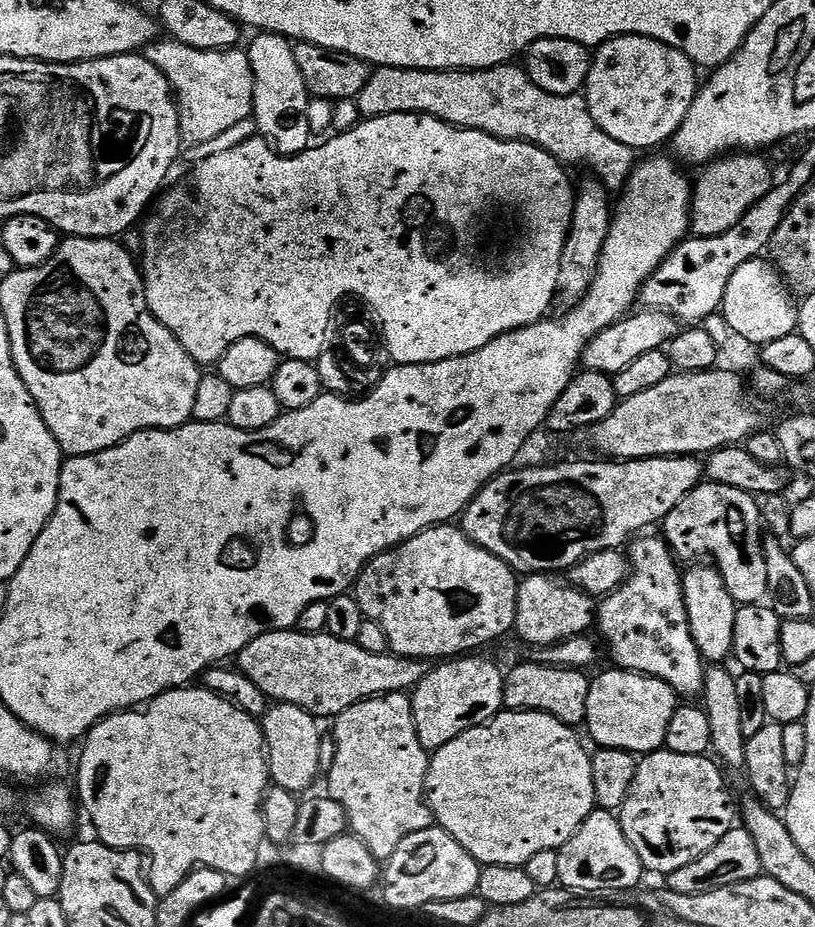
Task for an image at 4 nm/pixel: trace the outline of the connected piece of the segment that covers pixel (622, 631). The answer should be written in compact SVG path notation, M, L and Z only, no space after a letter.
M652 534L631 541L626 552L630 561L628 578L599 601L594 624L597 629L600 627L599 639L608 643L608 652L617 669L653 676L666 682L677 697L696 698L704 686L706 664L690 630L682 572L676 569L678 560L673 549L672 552L668 549L669 541L659 535L648 535Z

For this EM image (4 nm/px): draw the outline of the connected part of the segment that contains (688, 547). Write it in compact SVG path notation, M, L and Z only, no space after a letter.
M702 482L693 492L686 494L686 498L682 498L682 502L678 502L678 506L674 506L674 510L670 510L668 517L662 521L663 528L665 532L663 535L669 541L680 540L678 556L681 561L704 562L707 561L704 560L707 556L713 560L709 561L714 565L716 571L722 574L726 590L730 590L737 605L759 604L767 597L767 568L764 545L762 537L759 536L759 532L762 532L762 521L757 497L742 490L734 490L730 486Z

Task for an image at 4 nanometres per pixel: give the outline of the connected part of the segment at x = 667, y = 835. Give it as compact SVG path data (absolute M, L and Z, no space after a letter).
M657 750L637 763L634 782L618 815L626 842L634 846L634 854L649 873L661 872L661 877L666 878L674 870L690 866L694 858L702 858L706 850L726 838L734 820L732 796L723 774L721 765L707 755Z

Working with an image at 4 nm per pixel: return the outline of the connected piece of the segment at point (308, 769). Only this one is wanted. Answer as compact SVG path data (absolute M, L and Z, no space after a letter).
M273 703L264 713L262 727L268 758L268 775L275 787L304 794L309 791L307 788L315 782L316 776L321 775L319 748L322 731L316 724L319 724L317 717L311 716L306 710L293 704Z

